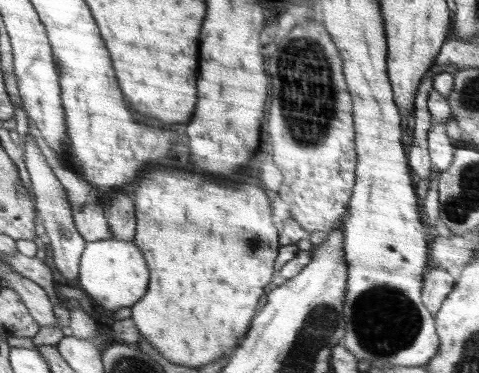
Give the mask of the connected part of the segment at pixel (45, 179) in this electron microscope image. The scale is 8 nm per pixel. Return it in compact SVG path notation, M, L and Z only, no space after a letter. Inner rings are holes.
M28 133L24 155L32 180L32 193L38 204L39 216L43 218L47 234L51 238L50 245L54 251L54 260L57 263L58 271L72 285L78 279L80 257L82 257L87 242L76 230L73 221L74 213L71 211L71 204L69 203L65 184L58 178L49 160L45 157L43 150L38 147L36 139L30 133Z

